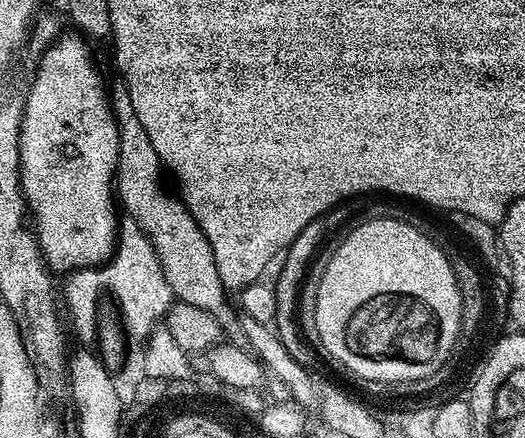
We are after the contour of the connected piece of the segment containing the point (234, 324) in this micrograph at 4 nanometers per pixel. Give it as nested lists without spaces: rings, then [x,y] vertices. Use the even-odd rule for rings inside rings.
[[[116,84],[116,87],[111,87],[110,101],[118,128],[118,164],[114,188],[119,203],[122,206],[124,204],[128,209],[127,215],[143,228],[144,235],[152,242],[162,264],[166,284],[170,284],[172,289],[173,299],[194,304],[194,308],[202,308],[202,312],[213,314],[228,342],[233,339],[244,342],[246,333],[240,323],[241,315],[234,306],[232,311],[231,304],[224,302],[226,291],[222,276],[218,276],[218,264],[214,264],[214,248],[210,248],[210,240],[206,240],[202,228],[186,208],[184,199],[170,185],[164,162],[158,152],[154,152],[150,136],[146,136],[146,128],[142,128],[142,120],[138,120],[138,112],[134,112],[134,104],[130,104],[130,92],[122,84]]]

